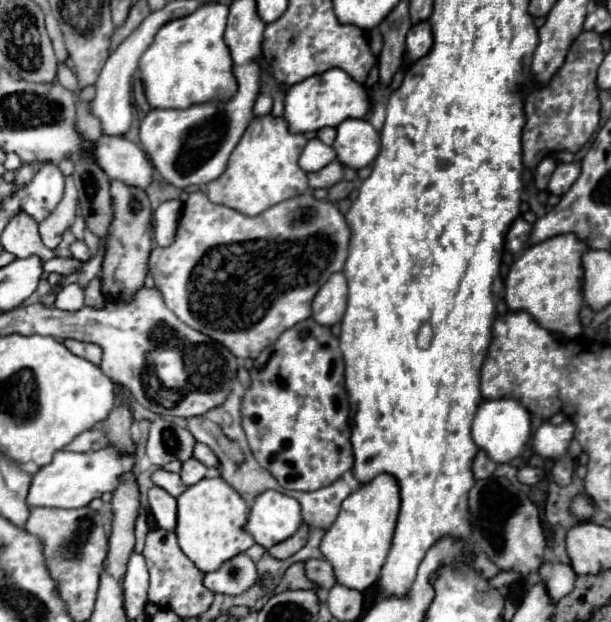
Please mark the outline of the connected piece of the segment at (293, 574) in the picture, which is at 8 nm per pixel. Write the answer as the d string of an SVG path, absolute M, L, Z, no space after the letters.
M296 562L296 564L292 564L292 566L286 570L286 574L284 574L282 582L276 586L276 590L274 590L274 592L298 590L298 588L310 588L310 590L314 590L314 588L316 588L316 586L314 586L314 582L310 582L310 580L306 578L304 562Z

